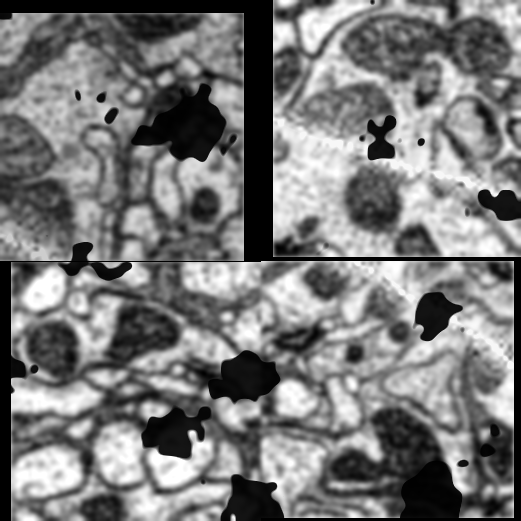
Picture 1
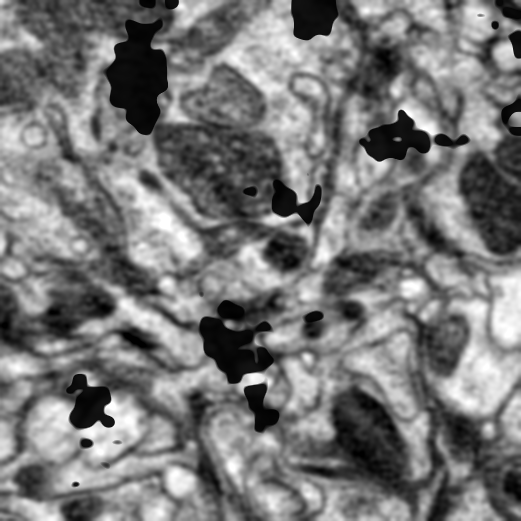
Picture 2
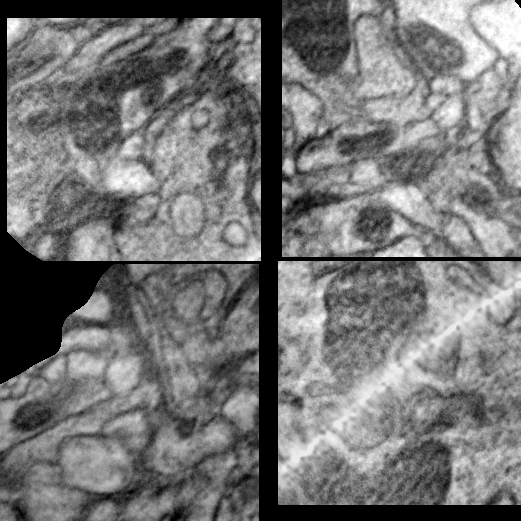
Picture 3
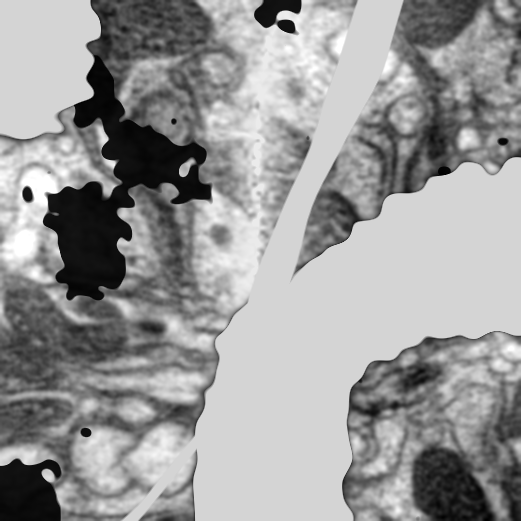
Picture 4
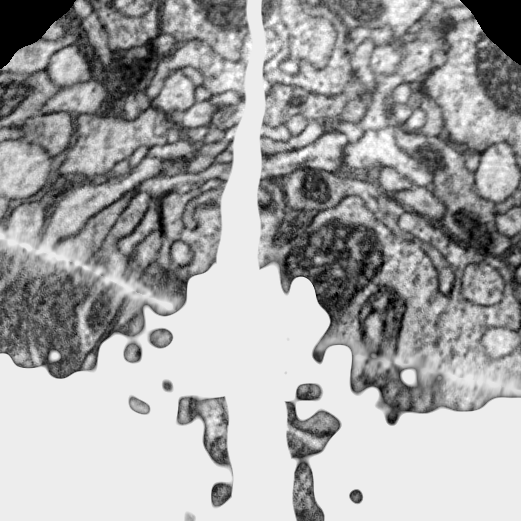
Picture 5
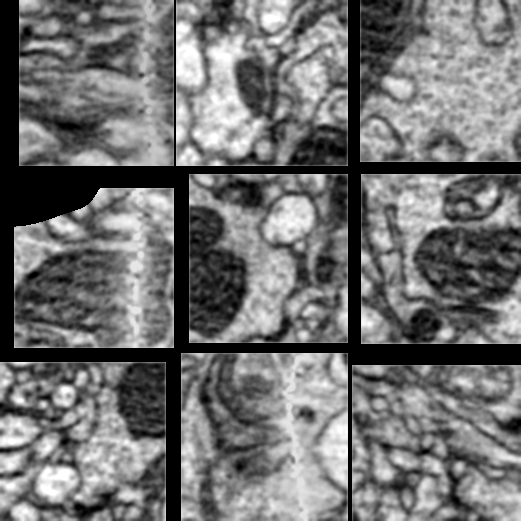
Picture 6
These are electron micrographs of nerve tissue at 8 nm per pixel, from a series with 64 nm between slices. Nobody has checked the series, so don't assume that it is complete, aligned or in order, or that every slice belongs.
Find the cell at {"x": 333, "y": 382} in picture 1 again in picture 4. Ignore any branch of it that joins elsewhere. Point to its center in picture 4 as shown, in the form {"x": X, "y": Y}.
{"x": 390, "y": 430}

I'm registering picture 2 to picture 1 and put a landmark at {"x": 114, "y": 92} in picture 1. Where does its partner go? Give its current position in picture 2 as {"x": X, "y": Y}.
{"x": 324, "y": 42}

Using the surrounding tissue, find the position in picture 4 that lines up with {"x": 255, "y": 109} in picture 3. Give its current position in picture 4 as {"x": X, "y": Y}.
{"x": 171, "y": 230}

